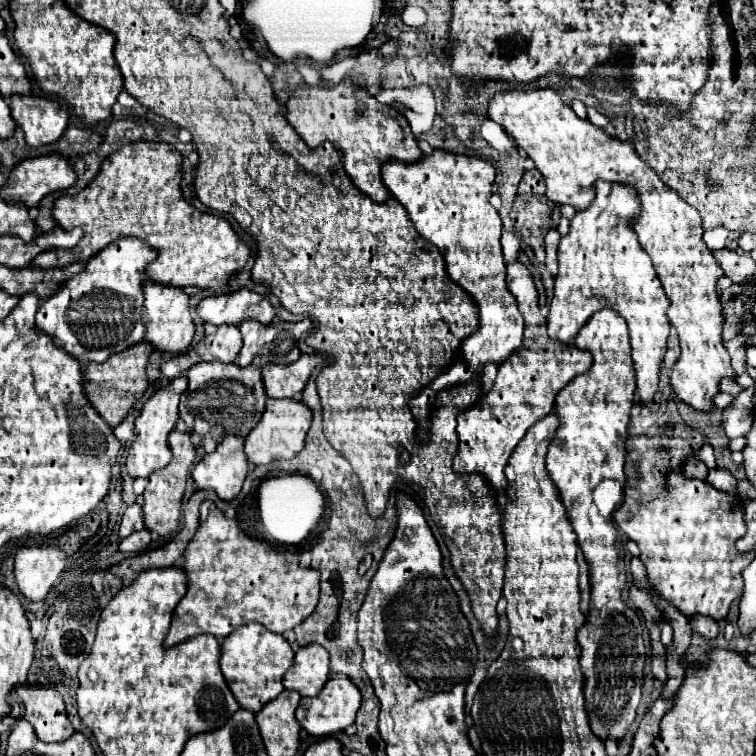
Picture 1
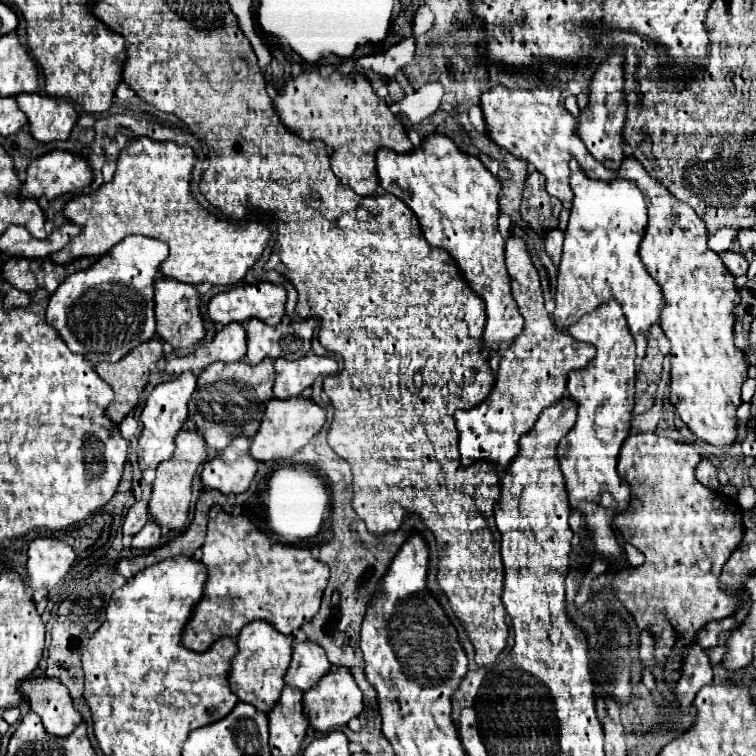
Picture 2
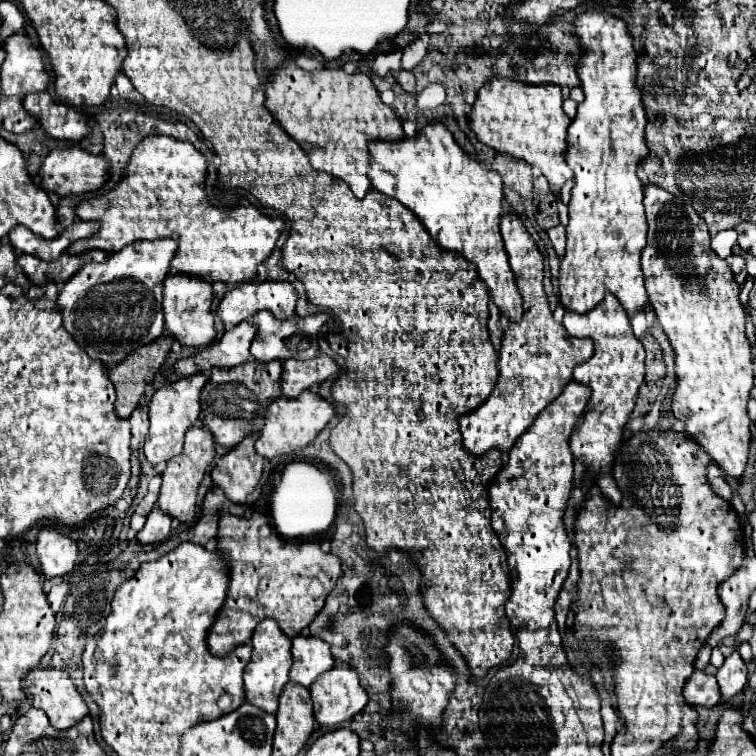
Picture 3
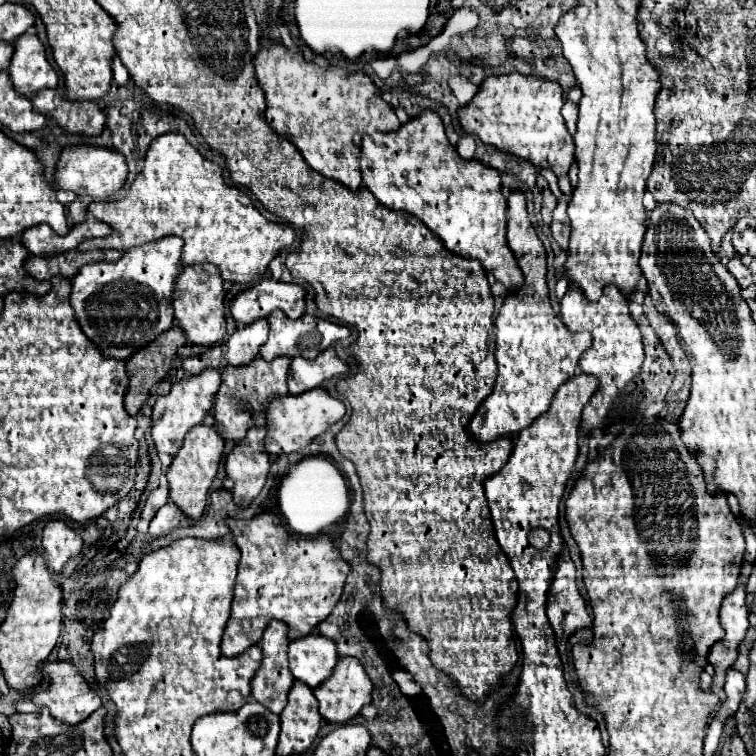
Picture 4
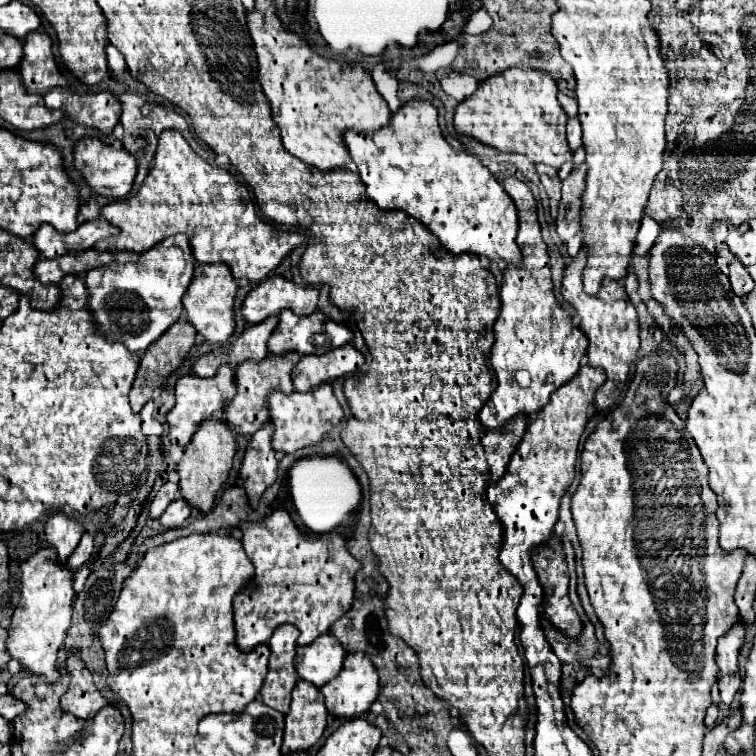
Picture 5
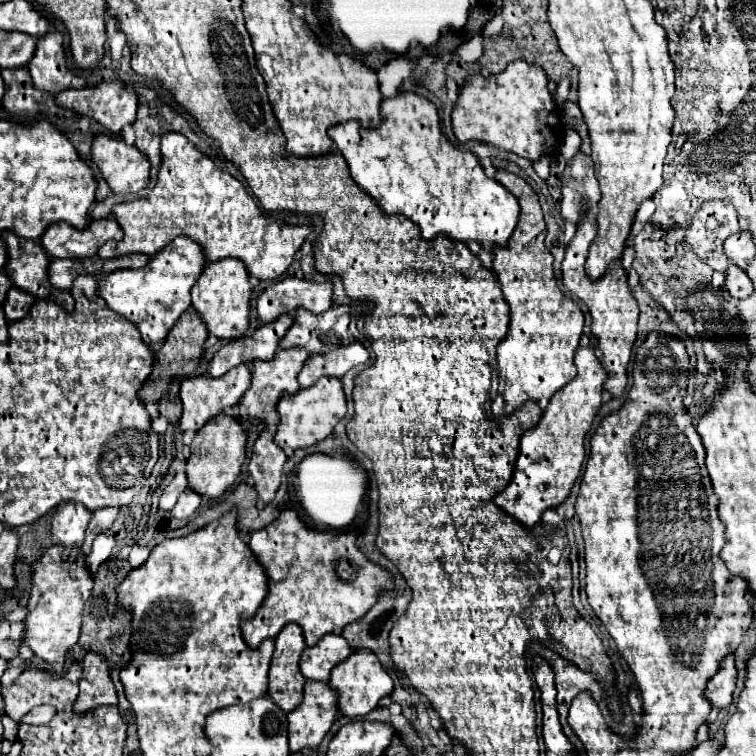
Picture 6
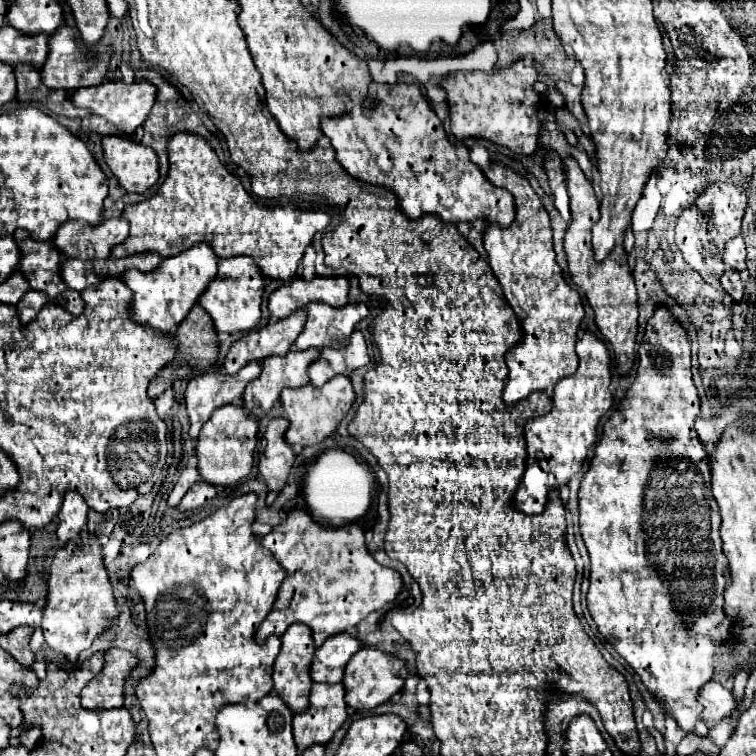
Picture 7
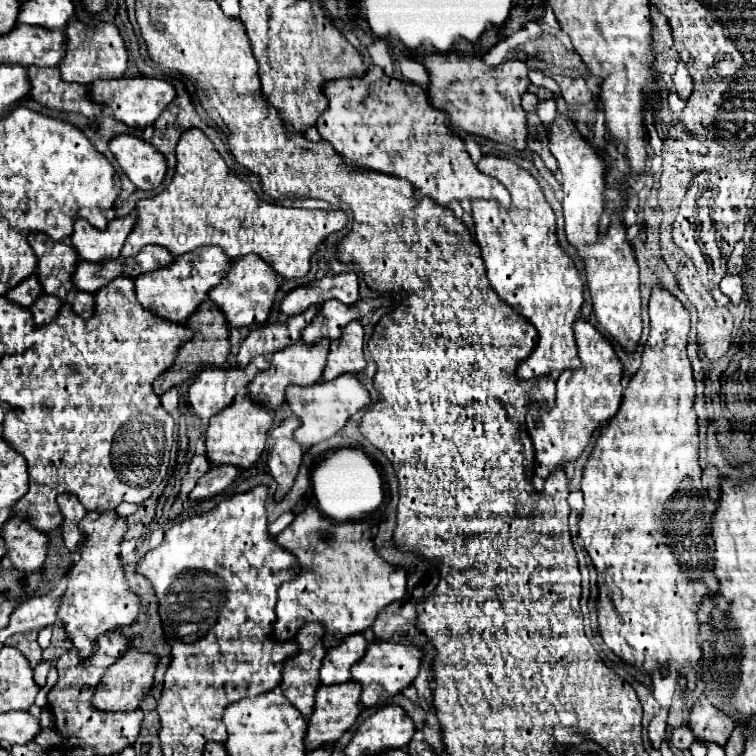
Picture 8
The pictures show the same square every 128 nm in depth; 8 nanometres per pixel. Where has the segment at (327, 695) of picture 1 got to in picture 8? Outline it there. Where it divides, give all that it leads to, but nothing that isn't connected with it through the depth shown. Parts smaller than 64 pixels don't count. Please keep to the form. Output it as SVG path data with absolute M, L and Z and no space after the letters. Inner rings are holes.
M372 642L364 662L358 662L352 668L352 680L362 684L362 704L372 708L386 702L388 698L400 694L406 686L414 682L424 658L424 648L414 644L394 644L394 642Z

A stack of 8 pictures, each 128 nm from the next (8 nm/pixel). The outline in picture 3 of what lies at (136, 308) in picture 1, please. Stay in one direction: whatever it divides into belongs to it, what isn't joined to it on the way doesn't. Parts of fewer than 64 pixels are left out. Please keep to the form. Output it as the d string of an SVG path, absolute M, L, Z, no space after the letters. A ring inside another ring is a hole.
M164 238L164 240L156 240L156 242L134 242L132 246L124 246L124 250L120 250L120 252L108 256L108 258L106 258L104 262L100 262L100 264L98 264L98 262L88 262L88 264L84 264L84 266L62 286L60 296L58 296L58 308L60 308L62 316L64 316L64 328L74 336L74 340L76 340L92 358L96 358L96 360L104 362L108 368L112 368L112 366L116 366L118 362L122 362L132 350L136 350L136 348L140 348L140 346L144 346L144 344L148 344L148 342L154 342L156 338L162 336L162 332L164 332L162 290L164 290L164 278L170 274L170 260L174 258L176 248L178 248L178 246L176 246L176 242L172 242L172 238Z

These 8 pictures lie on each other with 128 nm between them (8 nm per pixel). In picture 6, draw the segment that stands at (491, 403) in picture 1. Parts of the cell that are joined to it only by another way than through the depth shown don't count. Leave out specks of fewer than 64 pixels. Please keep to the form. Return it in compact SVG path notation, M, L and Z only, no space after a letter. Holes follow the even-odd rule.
M498 170L494 174L494 178L504 188L510 188L510 192L518 198L518 204L520 204L518 226L516 226L512 238L508 240L508 246L493 248L494 260L492 262L492 268L498 277L501 290L504 292L504 298L510 304L508 336L498 346L498 372L500 372L498 394L502 398L502 404L492 404L494 416L506 416L506 414L512 414L526 400L542 400L542 398L548 400L548 398L552 398L554 392L558 392L562 386L566 386L576 376L574 352L580 346L582 328L584 328L584 314L582 314L580 306L570 296L564 296L560 292L560 288L556 286L554 270L552 270L552 254L548 252L548 248L544 244L546 222L544 222L542 208L540 208L536 192L520 176L510 174L506 170Z

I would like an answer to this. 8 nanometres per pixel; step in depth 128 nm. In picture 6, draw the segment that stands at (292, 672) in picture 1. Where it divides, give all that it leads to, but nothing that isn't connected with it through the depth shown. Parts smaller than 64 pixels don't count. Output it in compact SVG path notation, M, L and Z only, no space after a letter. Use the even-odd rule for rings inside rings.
M326 634L316 646L304 650L300 670L308 680L328 682L332 668L344 662L350 654L352 654L352 648L344 636Z

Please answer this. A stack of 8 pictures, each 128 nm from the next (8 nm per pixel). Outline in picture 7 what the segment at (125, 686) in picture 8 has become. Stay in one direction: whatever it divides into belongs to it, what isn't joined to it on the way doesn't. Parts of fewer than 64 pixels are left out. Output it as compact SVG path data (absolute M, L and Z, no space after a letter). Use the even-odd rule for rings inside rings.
M110 648L104 670L82 690L82 706L88 710L108 710L124 706L124 682L138 658L128 650Z

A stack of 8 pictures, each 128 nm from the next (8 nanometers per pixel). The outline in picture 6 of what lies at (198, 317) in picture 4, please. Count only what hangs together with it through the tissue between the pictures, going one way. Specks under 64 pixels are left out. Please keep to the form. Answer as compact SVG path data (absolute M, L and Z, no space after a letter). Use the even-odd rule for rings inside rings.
M226 258L218 262L210 262L192 288L192 306L202 314L208 332L216 334L222 340L242 338L250 326L250 296L252 284L244 262L236 258Z

